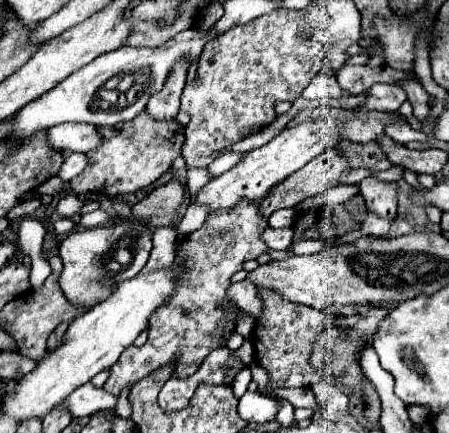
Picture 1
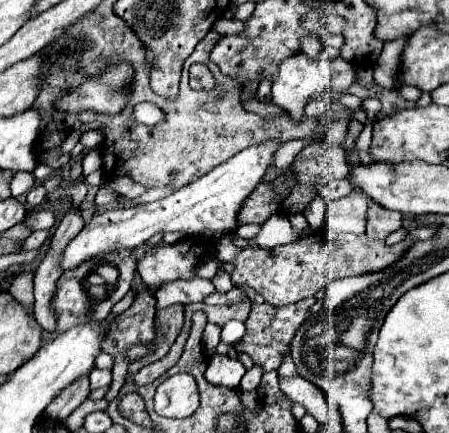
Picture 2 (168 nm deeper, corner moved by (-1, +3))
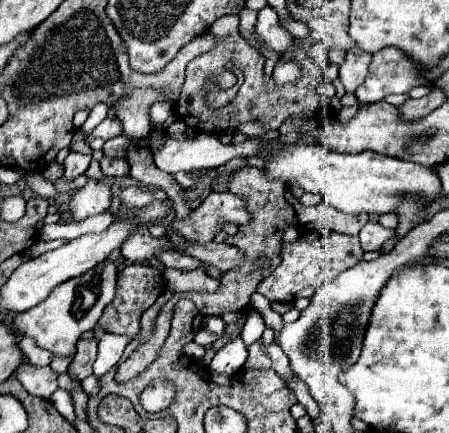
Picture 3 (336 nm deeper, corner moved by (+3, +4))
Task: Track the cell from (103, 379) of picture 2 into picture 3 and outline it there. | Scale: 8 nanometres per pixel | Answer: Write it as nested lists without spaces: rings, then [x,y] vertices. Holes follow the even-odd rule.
[[[96,324],[92,330],[95,336],[100,339],[100,343],[98,343],[98,355],[96,355],[96,361],[94,361],[94,375],[102,377],[104,373],[108,373],[118,363],[124,347],[130,343],[130,337],[110,335],[99,324]]]

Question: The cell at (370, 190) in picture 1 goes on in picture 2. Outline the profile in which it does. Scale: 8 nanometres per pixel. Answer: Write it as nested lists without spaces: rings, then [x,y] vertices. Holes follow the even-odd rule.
[[[368,200],[368,238],[384,240],[390,232],[398,230],[402,226],[402,214],[396,210],[384,210],[382,206],[376,206],[372,200]]]

